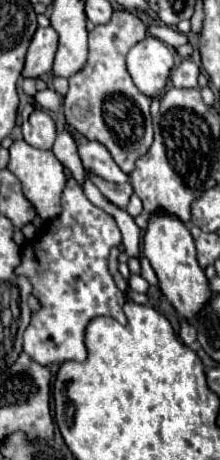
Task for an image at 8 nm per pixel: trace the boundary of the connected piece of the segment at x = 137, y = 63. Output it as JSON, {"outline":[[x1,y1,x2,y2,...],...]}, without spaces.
{"outline":[[145,37,127,55,127,71,133,83,145,95,159,95,167,85,173,67,173,55,165,43,155,37]]}

